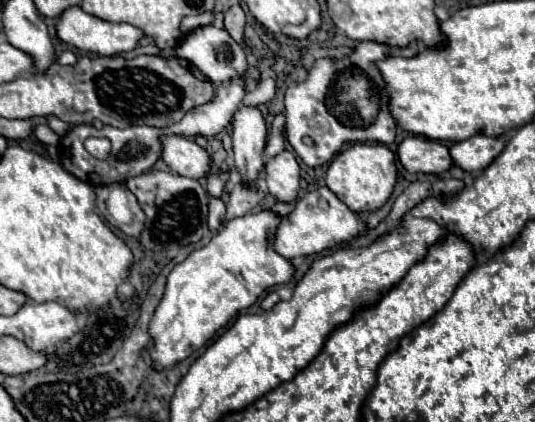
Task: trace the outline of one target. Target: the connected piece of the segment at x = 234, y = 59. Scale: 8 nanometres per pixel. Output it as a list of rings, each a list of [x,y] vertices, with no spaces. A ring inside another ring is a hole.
[[[202,26],[192,30],[176,48],[176,56],[194,64],[212,84],[222,84],[230,80],[238,80],[246,76],[248,62],[244,50],[230,38],[226,30],[218,30],[214,26]]]

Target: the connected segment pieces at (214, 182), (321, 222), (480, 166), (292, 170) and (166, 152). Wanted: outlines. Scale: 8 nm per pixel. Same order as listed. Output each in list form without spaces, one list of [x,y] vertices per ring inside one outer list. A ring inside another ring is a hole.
[[[216,172],[212,176],[208,176],[208,184],[206,184],[206,192],[212,196],[212,198],[220,198],[222,196],[222,188],[228,180],[228,172]]]
[[[320,186],[318,190],[312,190],[306,196],[302,196],[302,200],[296,202],[296,208],[280,220],[280,224],[276,228],[276,236],[274,236],[274,250],[280,256],[284,256],[286,260],[294,260],[298,256],[318,254],[322,250],[338,246],[342,242],[350,242],[360,232],[364,232],[362,218],[358,214],[354,214],[350,208],[346,208],[346,204],[342,204],[334,196],[334,192],[330,192],[326,186]],[[320,198],[326,200],[326,204],[328,204],[326,210],[322,210],[318,206]]]
[[[476,134],[464,142],[450,146],[450,158],[454,166],[466,172],[482,172],[504,148],[504,136],[490,138],[486,134]]]
[[[284,150],[266,162],[266,184],[280,202],[294,202],[300,190],[300,166],[292,152]]]
[[[162,136],[162,160],[180,176],[202,178],[210,172],[212,156],[184,136]]]

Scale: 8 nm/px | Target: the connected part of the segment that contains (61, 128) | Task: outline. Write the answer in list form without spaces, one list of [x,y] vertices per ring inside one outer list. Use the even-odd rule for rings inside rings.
[[[48,116],[48,118],[46,118],[46,124],[48,124],[48,128],[50,128],[52,132],[56,132],[58,136],[64,136],[64,134],[70,130],[70,126],[68,126],[66,122],[58,120],[56,116]]]

